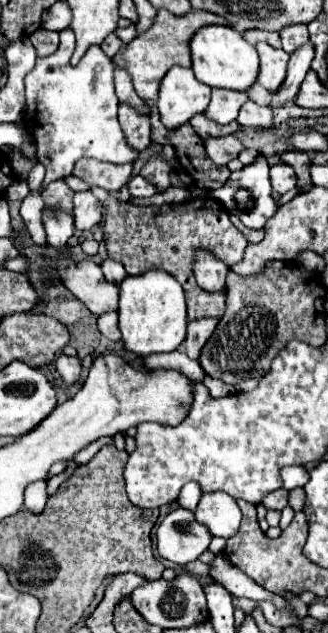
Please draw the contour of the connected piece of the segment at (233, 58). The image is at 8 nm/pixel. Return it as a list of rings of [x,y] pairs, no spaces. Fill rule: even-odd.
[[[223,25],[203,27],[191,39],[191,55],[193,55],[193,73],[197,81],[209,87],[247,91],[259,75],[259,57],[253,45],[249,45],[241,33]]]

